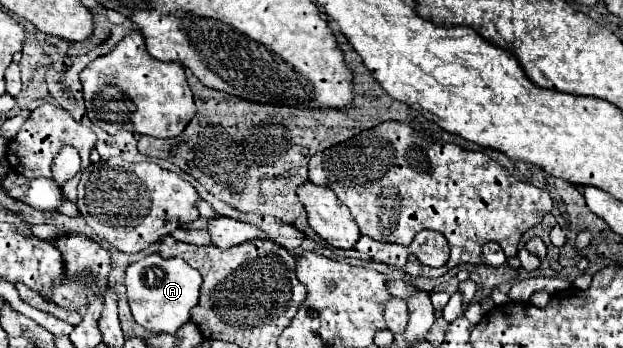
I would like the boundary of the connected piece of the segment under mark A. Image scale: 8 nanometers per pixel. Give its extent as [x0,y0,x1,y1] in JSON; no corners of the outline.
[125,252,201,332]

